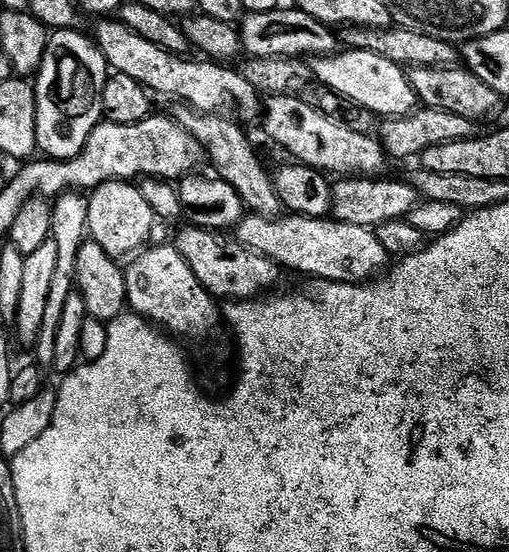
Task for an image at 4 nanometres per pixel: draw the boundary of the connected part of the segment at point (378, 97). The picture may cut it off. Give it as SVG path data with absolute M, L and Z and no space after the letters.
M343 49L334 55L314 58L310 67L315 73L315 81L320 86L332 89L345 99L353 99L353 103L365 107L375 114L376 118L404 117L416 108L415 89L404 66L389 59L381 59L381 55L373 55L373 51Z

